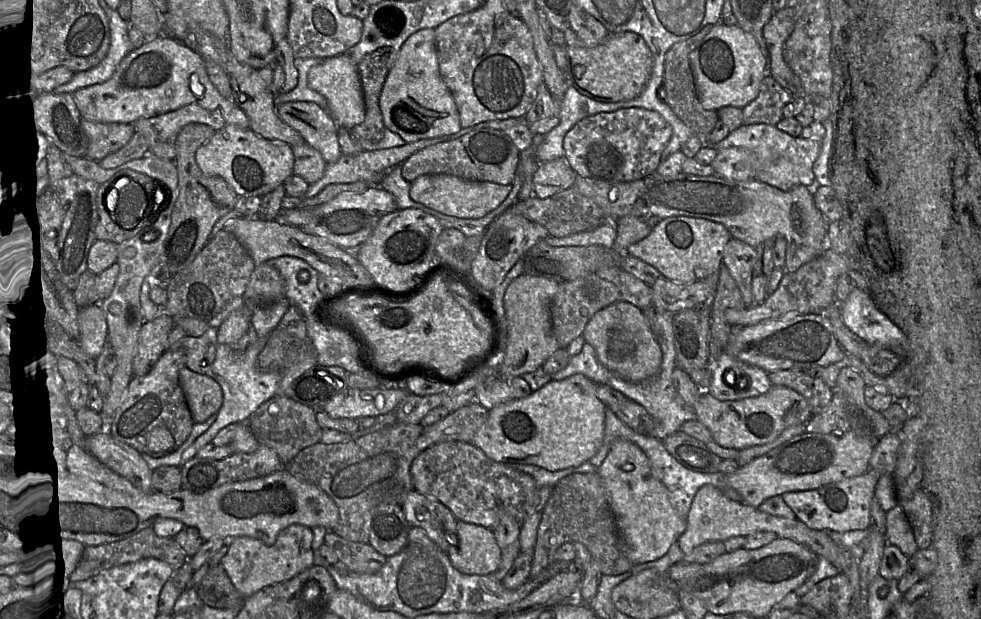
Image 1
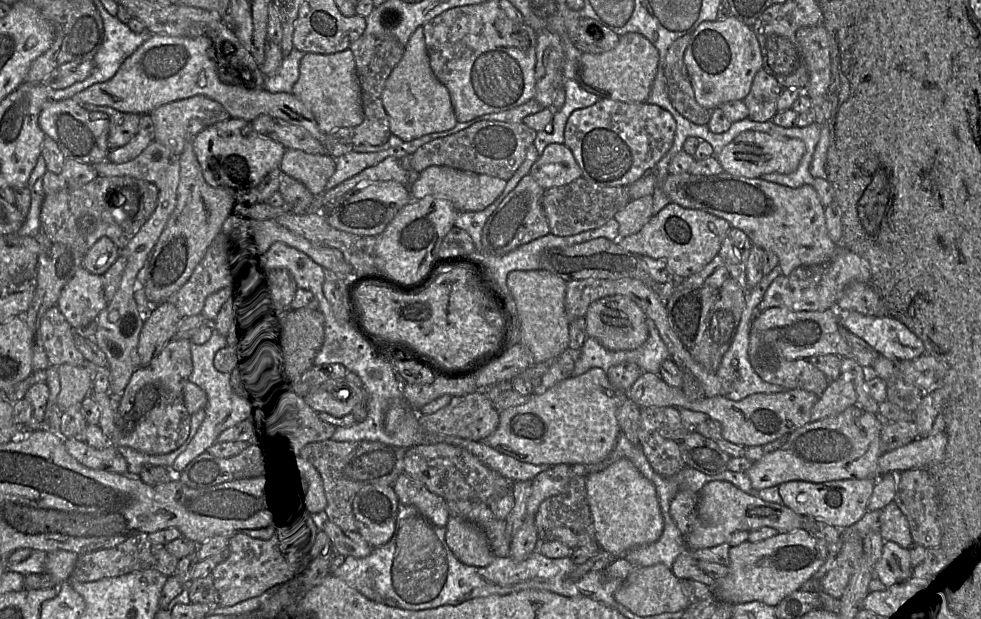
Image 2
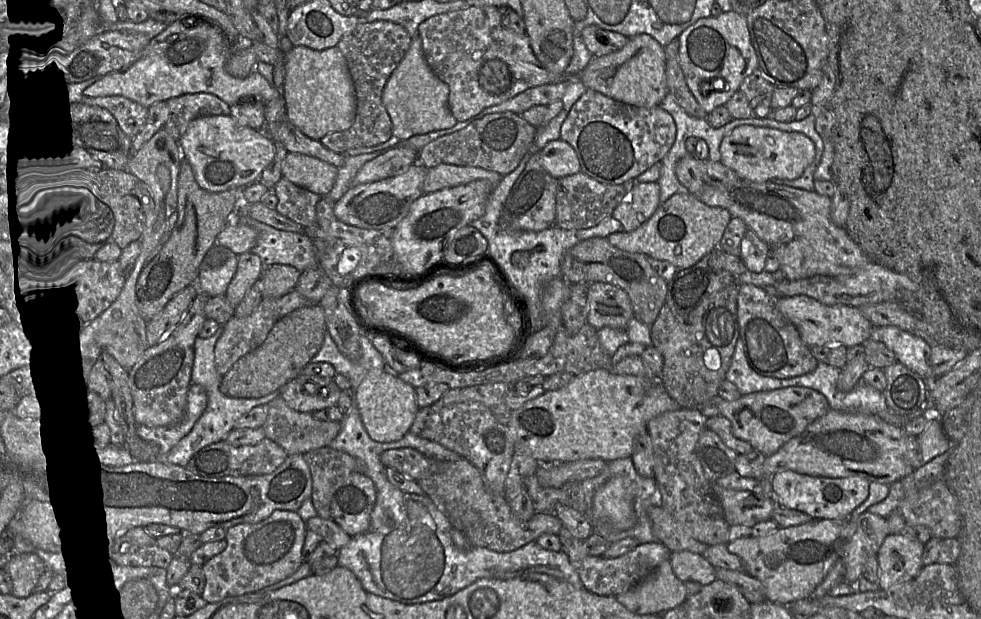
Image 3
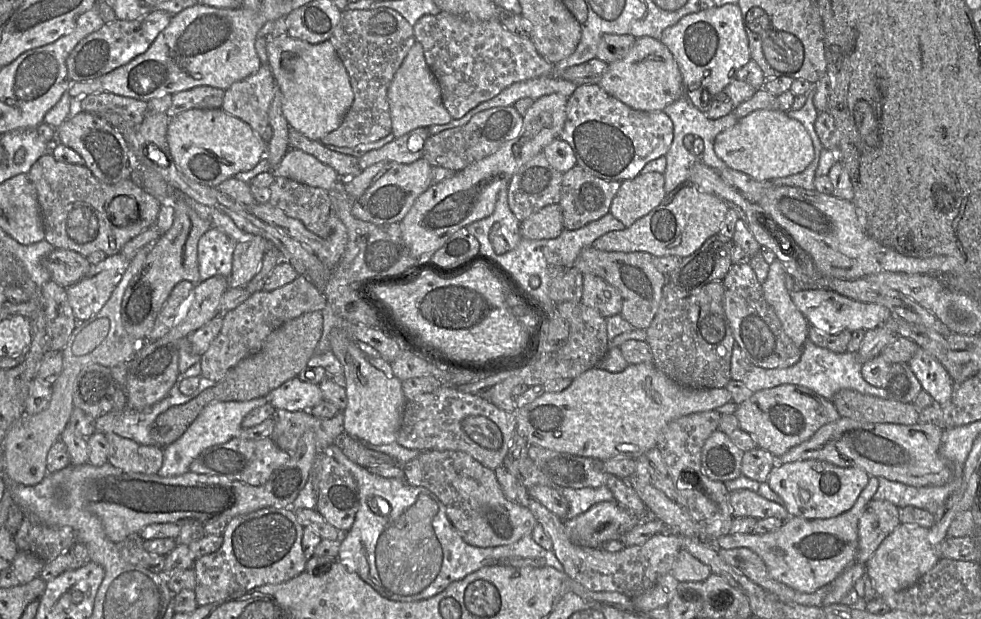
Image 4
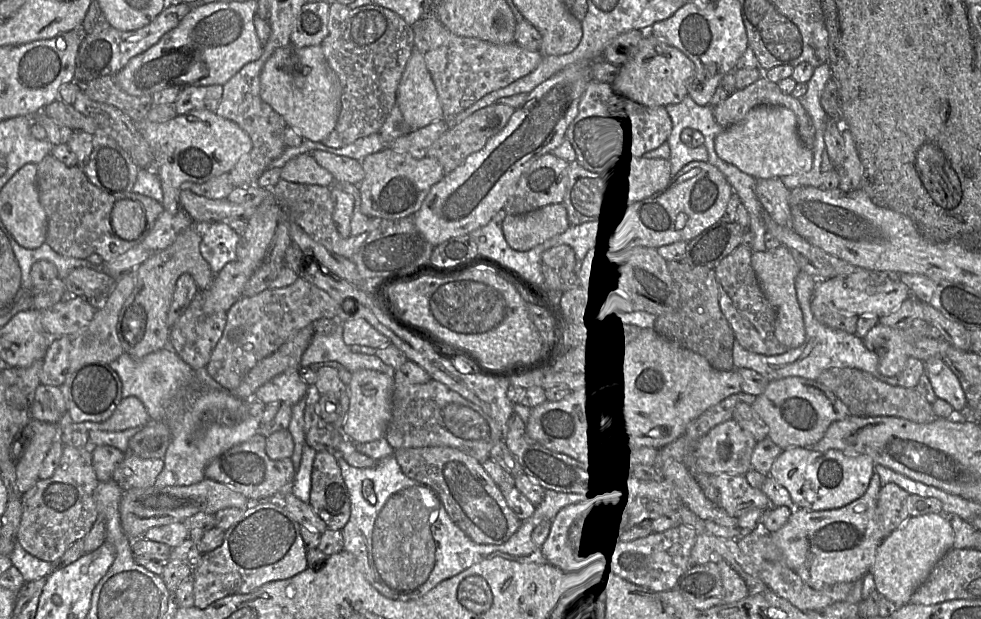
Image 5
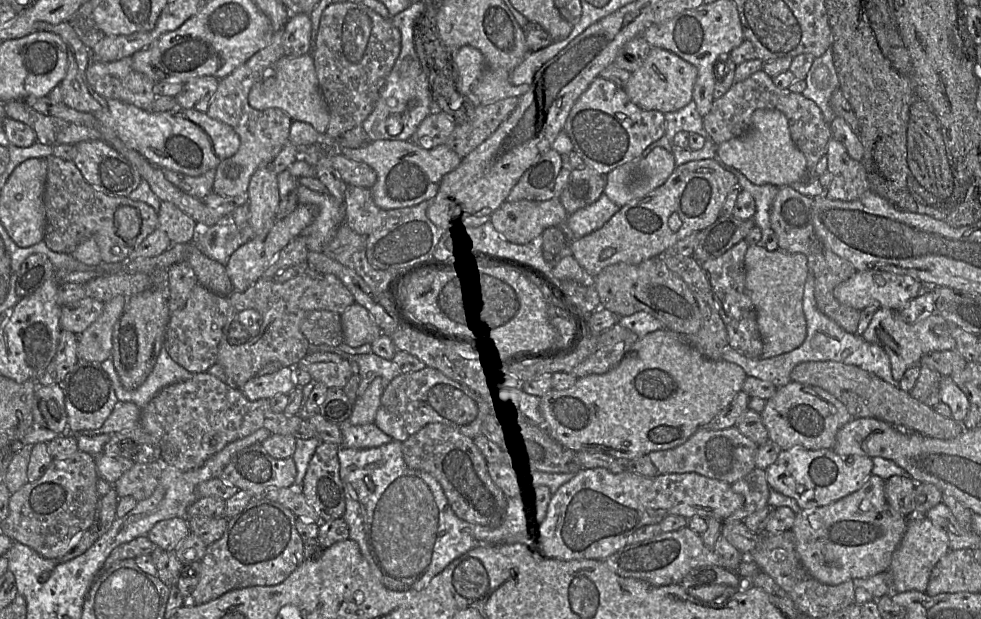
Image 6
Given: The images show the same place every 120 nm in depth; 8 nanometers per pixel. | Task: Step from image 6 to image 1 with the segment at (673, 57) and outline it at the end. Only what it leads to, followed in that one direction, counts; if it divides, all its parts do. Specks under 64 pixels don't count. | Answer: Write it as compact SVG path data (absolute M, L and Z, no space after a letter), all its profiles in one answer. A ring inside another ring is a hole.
M634 32L609 34L598 46L591 48L567 46L566 78L582 95L601 102L620 102L636 98L645 88L653 68L653 55L644 39Z

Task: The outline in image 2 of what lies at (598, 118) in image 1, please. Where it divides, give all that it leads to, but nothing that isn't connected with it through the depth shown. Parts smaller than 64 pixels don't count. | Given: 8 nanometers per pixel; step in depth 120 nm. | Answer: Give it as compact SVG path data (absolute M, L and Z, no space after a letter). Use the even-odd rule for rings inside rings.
M601 98L592 106L575 110L570 115L564 130L564 144L571 150L583 178L600 186L627 187L655 169L673 144L676 126L671 113L658 105Z

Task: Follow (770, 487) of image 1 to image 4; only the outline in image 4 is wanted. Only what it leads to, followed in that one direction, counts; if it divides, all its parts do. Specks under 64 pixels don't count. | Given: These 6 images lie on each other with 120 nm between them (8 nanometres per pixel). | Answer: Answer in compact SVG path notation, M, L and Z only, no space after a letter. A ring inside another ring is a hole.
M841 417L818 429L803 443L791 448L777 463L806 460L828 462L838 467L864 470L870 477L883 477L910 486L941 486L953 478L951 466L941 457L940 447L945 429L940 424L875 424Z

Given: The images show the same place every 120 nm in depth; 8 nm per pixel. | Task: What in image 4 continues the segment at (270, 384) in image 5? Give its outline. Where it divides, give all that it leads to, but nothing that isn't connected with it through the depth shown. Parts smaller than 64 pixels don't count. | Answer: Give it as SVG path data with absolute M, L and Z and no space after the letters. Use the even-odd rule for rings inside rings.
M296 376L272 390L265 398L275 409L310 411L324 400L319 385L302 381Z

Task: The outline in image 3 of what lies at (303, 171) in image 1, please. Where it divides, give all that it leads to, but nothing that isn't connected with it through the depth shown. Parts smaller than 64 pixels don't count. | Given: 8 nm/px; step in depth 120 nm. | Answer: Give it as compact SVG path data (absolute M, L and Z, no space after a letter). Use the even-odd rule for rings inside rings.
M288 152L282 163L282 177L320 197L333 188L338 168L318 158Z

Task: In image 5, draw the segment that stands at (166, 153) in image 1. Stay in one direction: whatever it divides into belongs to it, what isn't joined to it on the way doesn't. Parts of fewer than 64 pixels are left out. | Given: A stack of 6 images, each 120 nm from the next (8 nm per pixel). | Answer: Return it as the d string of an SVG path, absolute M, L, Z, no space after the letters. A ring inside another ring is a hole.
M222 85L186 87L180 89L173 107L177 115L183 115L192 110L215 112L220 103L222 93Z

